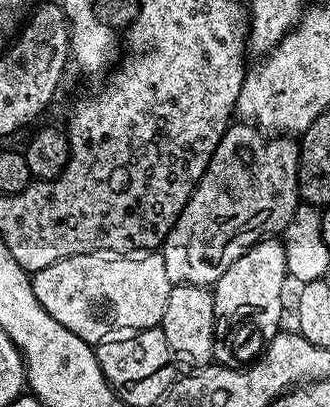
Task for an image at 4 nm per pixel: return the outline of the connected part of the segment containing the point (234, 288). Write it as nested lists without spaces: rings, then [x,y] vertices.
[[[270,236],[255,243],[239,260],[219,276],[211,289],[215,304],[215,336],[213,337],[213,361],[223,366],[232,366],[238,360],[237,341],[248,318],[266,318],[273,322],[281,314],[281,297],[285,294],[285,282],[289,273],[287,256],[282,239]]]

